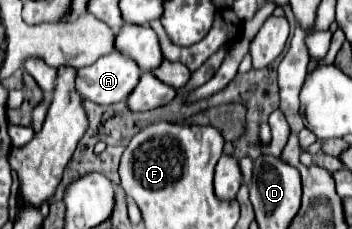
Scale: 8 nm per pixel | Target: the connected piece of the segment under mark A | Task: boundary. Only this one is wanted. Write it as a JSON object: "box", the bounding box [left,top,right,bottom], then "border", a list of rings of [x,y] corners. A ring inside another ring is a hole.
{"box":[76,52,138,106],"border":[[[112,52],[96,60],[92,66],[80,68],[76,74],[76,88],[86,100],[108,106],[126,100],[138,80],[138,64],[120,52]]]}

